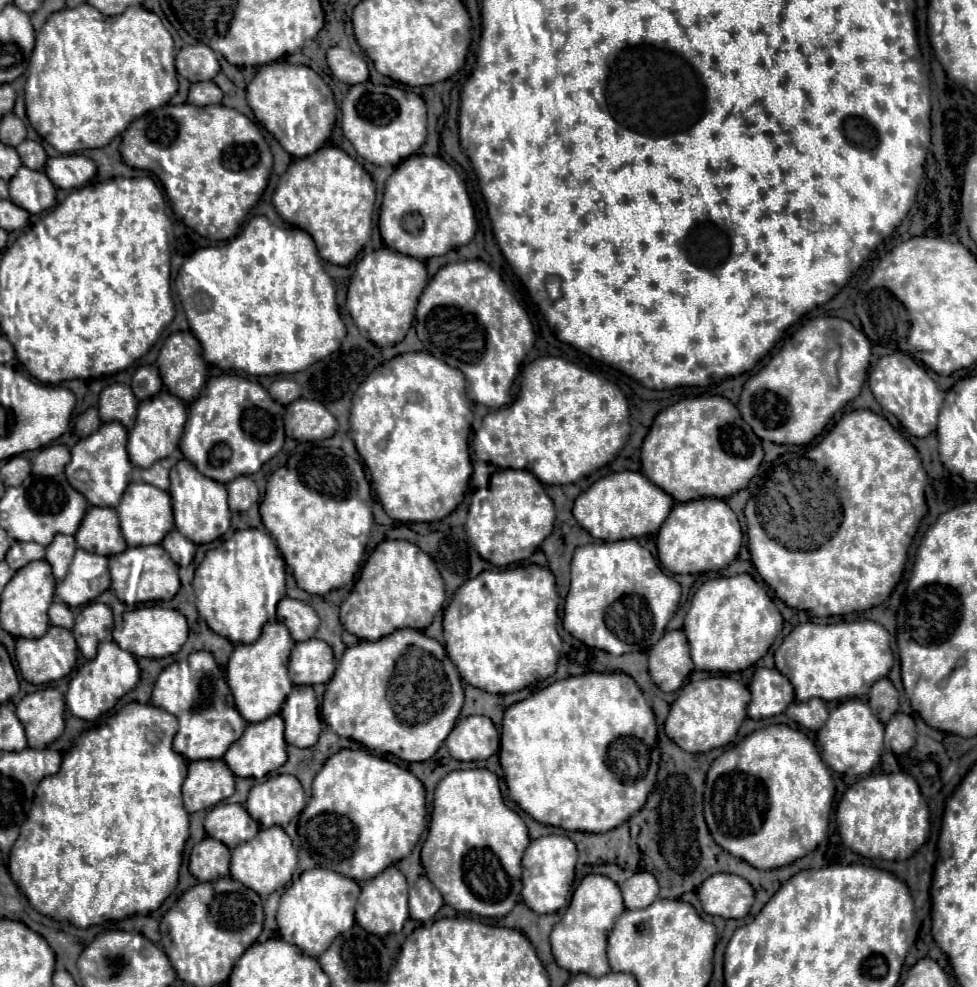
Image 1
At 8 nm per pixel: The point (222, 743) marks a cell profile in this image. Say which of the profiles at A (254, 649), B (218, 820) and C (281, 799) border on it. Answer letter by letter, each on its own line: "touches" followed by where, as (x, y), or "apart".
A: touches (233, 697)
B: apart
C: apart

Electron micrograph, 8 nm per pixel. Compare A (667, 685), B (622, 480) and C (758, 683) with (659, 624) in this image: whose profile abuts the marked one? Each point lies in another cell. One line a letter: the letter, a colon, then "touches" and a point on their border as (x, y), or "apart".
A: touches (656, 642)
B: touches (618, 540)
C: apart

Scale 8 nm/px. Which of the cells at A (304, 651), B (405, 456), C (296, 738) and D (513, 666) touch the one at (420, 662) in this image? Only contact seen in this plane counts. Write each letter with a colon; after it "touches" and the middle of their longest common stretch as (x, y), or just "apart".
A: touches (333, 673)
B: apart
C: touches (321, 717)
D: touches (455, 667)

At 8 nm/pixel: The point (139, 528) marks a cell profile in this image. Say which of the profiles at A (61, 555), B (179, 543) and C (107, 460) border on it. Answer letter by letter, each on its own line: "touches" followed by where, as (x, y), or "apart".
A: apart
B: touches (166, 534)
C: touches (123, 493)

